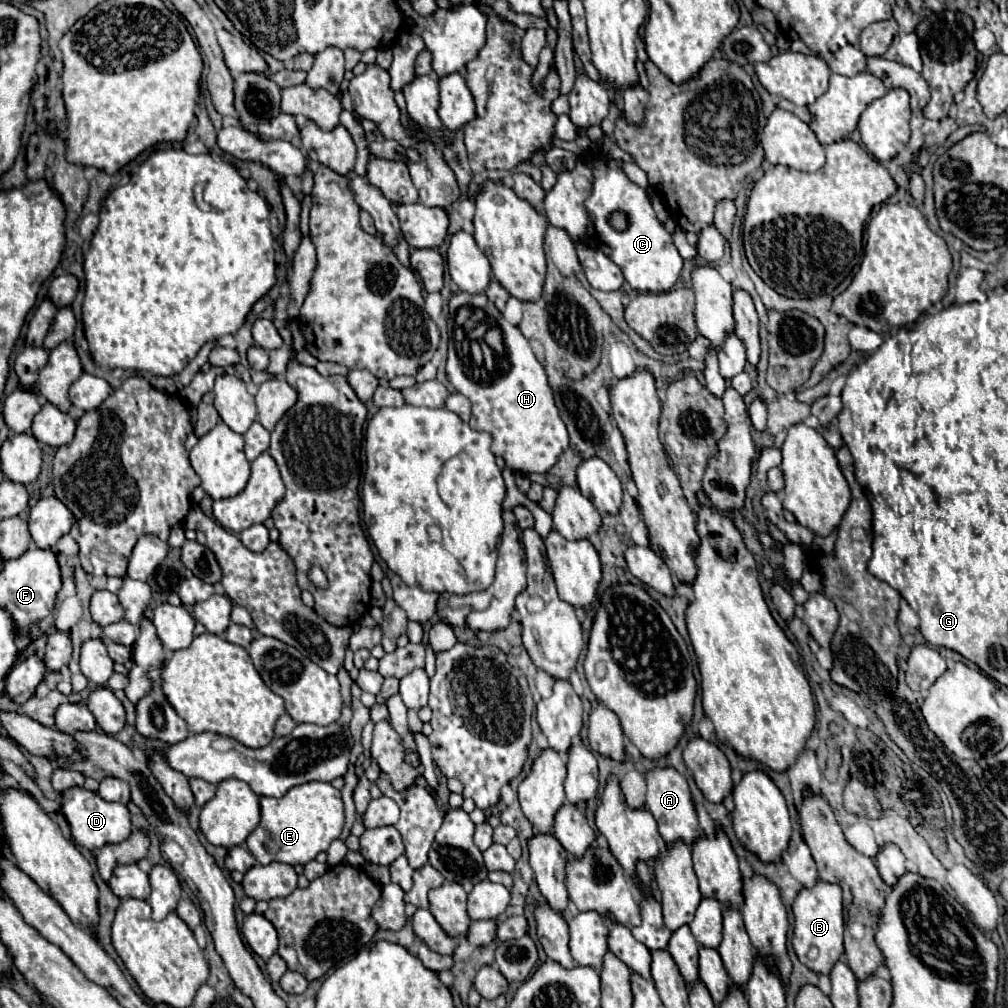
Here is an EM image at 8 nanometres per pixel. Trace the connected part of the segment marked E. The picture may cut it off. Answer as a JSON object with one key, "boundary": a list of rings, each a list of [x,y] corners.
{"boundary":[[[310,781],[298,787],[292,787],[284,797],[262,797],[260,799],[260,825],[248,835],[246,845],[250,853],[262,863],[272,861],[288,865],[306,865],[320,851],[326,851],[334,839],[340,837],[344,827],[344,803],[340,791],[330,783]]]}

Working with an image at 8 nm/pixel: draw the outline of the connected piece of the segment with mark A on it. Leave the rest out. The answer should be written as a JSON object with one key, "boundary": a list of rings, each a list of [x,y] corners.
{"boundary":[[[654,767],[646,773],[646,809],[654,815],[656,823],[658,823],[658,831],[662,835],[662,839],[666,841],[674,841],[676,837],[684,837],[684,841],[694,843],[696,837],[702,835],[700,827],[698,827],[698,817],[694,811],[694,803],[690,797],[690,789],[686,783],[686,777],[680,775],[674,767]]]}

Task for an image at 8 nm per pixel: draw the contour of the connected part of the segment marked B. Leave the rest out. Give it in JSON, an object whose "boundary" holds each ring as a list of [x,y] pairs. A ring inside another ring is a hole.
{"boundary":[[[818,879],[814,883],[814,887],[800,889],[794,903],[792,903],[792,913],[794,913],[792,947],[798,955],[798,959],[806,967],[810,967],[812,971],[828,975],[832,965],[844,953],[844,945],[842,945],[844,919],[842,919],[842,891],[840,891],[840,885]]]}

